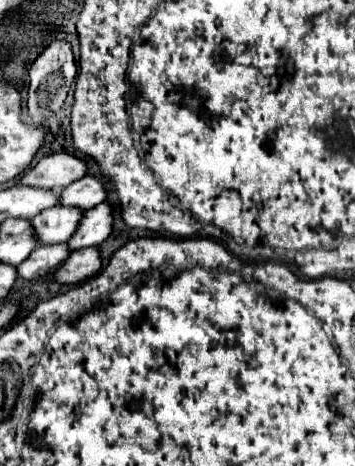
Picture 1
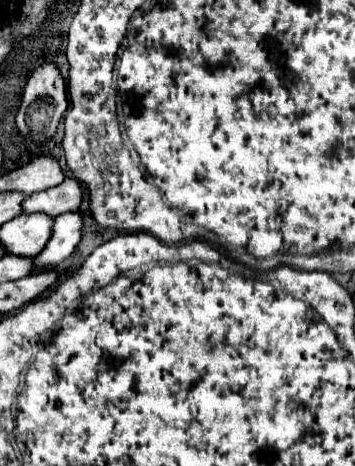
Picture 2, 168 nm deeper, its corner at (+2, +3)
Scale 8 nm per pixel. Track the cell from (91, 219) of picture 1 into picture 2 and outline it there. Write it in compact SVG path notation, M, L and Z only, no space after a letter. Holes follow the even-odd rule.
M79 211L63 213L55 217L55 229L51 241L37 255L39 261L35 261L35 269L57 267L63 259L67 259L79 245L81 231L83 231L83 215Z

